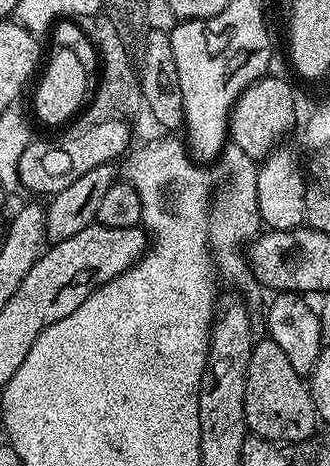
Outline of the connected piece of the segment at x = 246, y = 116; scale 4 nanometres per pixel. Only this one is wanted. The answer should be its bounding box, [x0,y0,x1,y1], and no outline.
[228,73,297,161]

